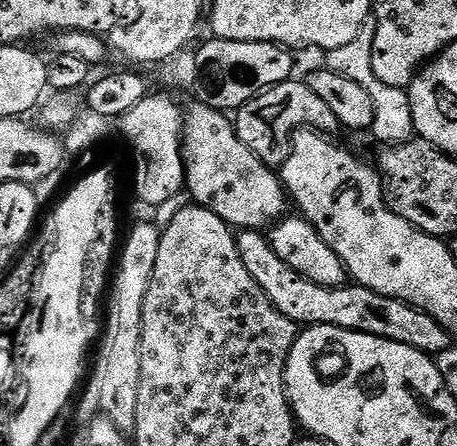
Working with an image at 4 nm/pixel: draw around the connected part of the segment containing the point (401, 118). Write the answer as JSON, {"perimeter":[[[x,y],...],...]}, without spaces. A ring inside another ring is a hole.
{"perimeter":[[[374,26],[363,27],[361,33],[357,33],[357,37],[353,41],[349,41],[349,45],[341,45],[341,49],[326,52],[326,66],[332,71],[349,77],[349,81],[357,81],[357,85],[365,85],[365,89],[369,89],[369,97],[373,97],[373,105],[375,106],[375,120],[371,126],[370,134],[376,135],[381,141],[380,144],[406,143],[408,139],[415,135],[411,96],[404,88],[385,85],[373,73],[374,40]]]}

